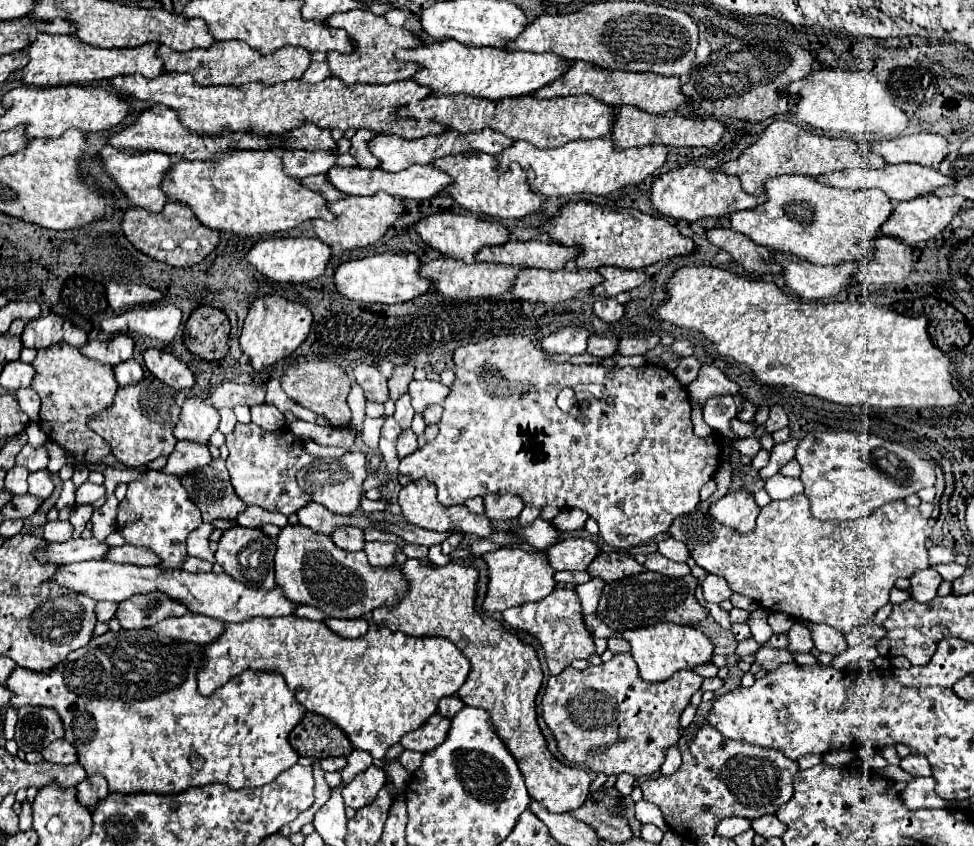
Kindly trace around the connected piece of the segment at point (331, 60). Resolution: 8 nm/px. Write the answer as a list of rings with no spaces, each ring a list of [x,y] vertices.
[[[350,10],[346,14],[334,14],[326,20],[326,26],[342,28],[348,32],[348,38],[354,46],[354,52],[340,54],[340,52],[328,52],[328,68],[334,78],[342,80],[344,84],[390,84],[396,80],[408,80],[414,76],[416,64],[410,62],[398,62],[394,60],[394,52],[398,48],[410,48],[418,46],[420,40],[410,34],[404,28],[392,28],[386,24],[384,16],[374,16],[366,10]]]

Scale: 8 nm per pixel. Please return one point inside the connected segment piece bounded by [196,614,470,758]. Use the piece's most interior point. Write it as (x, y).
(376, 688)

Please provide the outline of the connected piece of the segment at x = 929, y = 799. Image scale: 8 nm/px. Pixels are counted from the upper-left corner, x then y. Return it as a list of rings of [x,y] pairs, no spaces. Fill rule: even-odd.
[[[914,778],[900,792],[900,798],[908,810],[920,808],[946,808],[948,800],[942,800],[934,792],[934,778]]]

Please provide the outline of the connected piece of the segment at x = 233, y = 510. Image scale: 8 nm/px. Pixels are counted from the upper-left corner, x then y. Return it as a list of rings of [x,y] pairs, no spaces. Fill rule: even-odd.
[[[212,460],[210,466],[182,476],[190,500],[200,508],[204,522],[236,520],[246,504],[236,496],[224,460]]]

